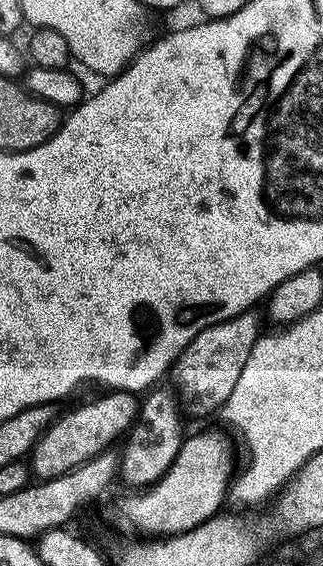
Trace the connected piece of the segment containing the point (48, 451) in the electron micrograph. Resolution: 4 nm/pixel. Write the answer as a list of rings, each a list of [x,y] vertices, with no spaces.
[[[109,390],[94,402],[85,402],[66,414],[58,413],[51,425],[41,433],[40,440],[31,451],[31,470],[38,479],[63,476],[79,464],[99,456],[114,445],[117,437],[124,435],[137,420],[139,398],[131,390]]]

